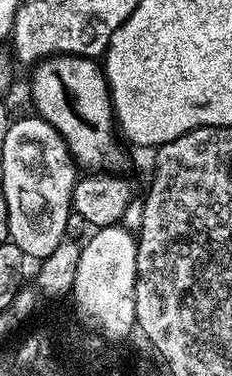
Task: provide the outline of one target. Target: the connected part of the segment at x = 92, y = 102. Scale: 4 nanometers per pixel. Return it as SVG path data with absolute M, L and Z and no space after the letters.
M54 56L43 58L36 63L37 75L29 82L29 90L33 93L33 102L37 105L36 113L47 121L63 136L73 154L73 160L85 172L117 172L125 162L125 154L117 147L119 134L116 129L109 130L111 126L111 99L109 97L109 84L103 80L103 70L95 64L92 58L78 58L76 56Z

